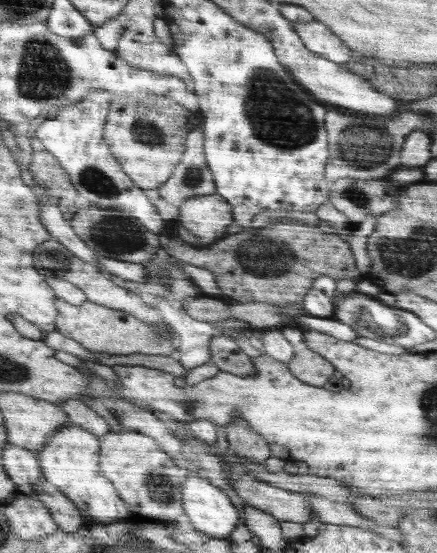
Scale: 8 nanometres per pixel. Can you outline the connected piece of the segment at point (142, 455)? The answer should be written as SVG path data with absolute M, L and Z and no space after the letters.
M127 431L111 432L101 438L101 469L114 484L118 495L136 512L139 520L176 521L179 516L186 514L182 495L183 485L190 473L149 435Z

